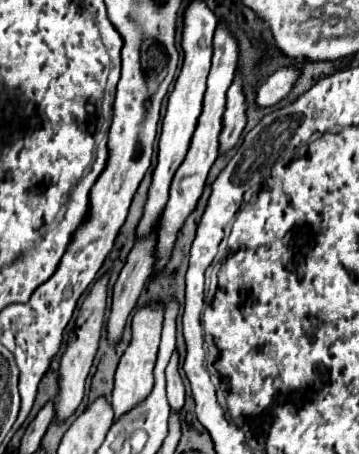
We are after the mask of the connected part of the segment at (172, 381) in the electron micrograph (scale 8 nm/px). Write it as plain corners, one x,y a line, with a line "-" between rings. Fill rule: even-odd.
174,350
168,368
166,368
166,392
172,410
180,410
184,406
184,382
178,372
178,350

